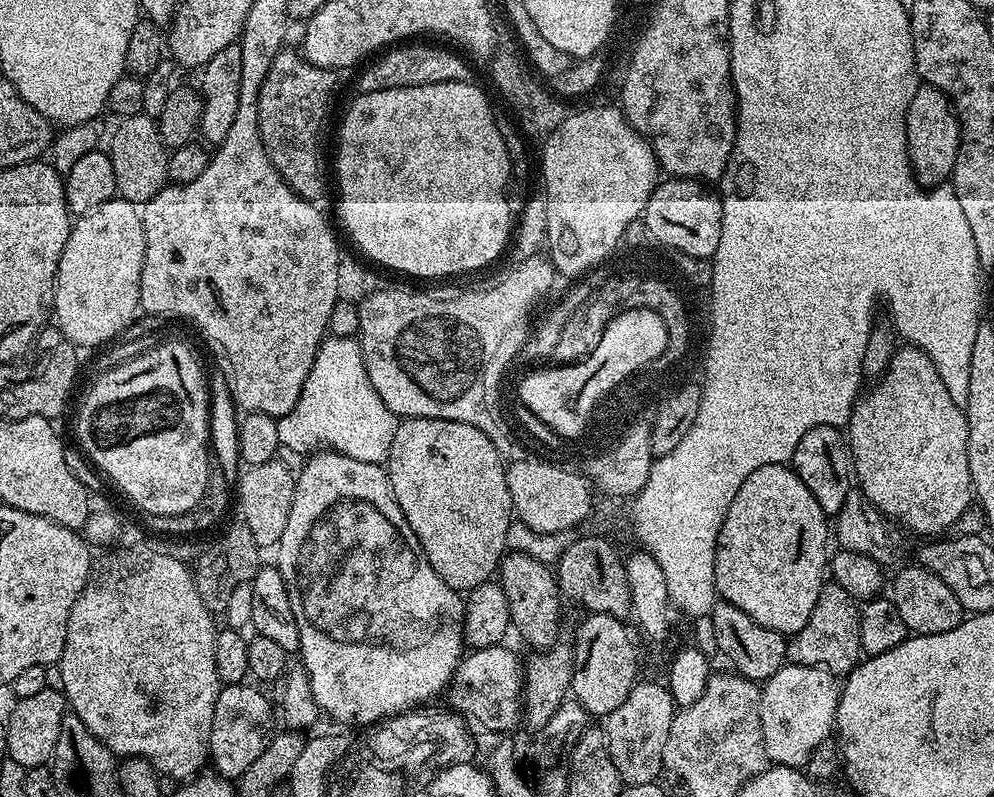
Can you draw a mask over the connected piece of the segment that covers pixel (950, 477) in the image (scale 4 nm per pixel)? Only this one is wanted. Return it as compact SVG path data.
M897 347L884 375L871 387L868 393L865 391L857 399L846 425L850 464L859 491L868 504L901 529L921 532L924 538L947 533L974 500L965 409L950 398L950 390L946 390L934 362L930 362L921 348Z

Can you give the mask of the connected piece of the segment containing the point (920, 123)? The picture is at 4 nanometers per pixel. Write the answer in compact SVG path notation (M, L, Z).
M926 83L916 89L914 102L906 110L906 142L912 173L920 187L931 190L951 177L960 149L960 119L942 90Z

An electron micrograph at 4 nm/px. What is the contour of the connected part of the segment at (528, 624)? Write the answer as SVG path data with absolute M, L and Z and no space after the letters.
M508 552L500 561L498 582L506 594L506 602L510 602L512 628L520 631L521 638L528 640L532 650L553 648L561 639L559 620L562 601L553 569L530 558L530 554Z

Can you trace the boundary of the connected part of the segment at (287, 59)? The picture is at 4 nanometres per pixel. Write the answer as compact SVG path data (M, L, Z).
M291 50L280 52L270 65L270 74L266 74L266 82L262 82L258 94L258 130L262 134L266 154L280 177L303 200L316 202L324 192L324 172L320 169L320 152L316 149L316 135L319 134L320 127L328 116L328 107L331 106L332 95L336 92L336 80L332 77L335 76L333 69L322 68L299 51L296 52Z

